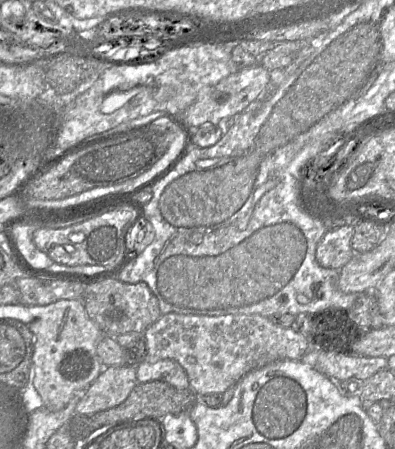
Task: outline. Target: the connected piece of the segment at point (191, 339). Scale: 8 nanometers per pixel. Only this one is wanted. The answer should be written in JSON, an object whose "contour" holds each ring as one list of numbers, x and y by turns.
{"contour":[[169,313,143,332,146,360,171,359,186,371,190,389,198,395,223,394,248,373,283,360,301,360,310,349,310,338,291,327,281,327,256,314,198,316]]}

